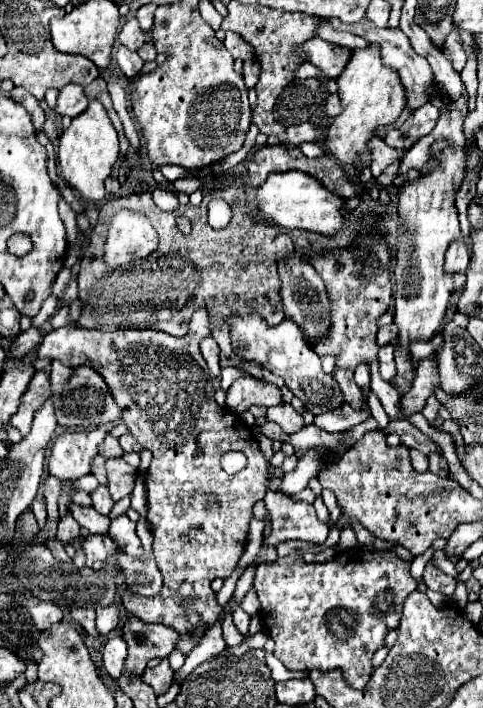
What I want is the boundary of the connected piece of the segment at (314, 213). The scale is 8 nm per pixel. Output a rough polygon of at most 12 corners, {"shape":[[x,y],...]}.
{"shape":[[303,171],[257,189],[265,221],[335,237],[343,199]]}

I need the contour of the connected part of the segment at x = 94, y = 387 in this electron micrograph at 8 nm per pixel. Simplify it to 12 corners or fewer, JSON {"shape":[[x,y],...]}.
{"shape":[[77,367],[53,395],[57,425],[97,429],[121,417],[109,387]]}

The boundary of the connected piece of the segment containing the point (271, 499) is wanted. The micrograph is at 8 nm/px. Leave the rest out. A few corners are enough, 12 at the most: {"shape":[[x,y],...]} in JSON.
{"shape":[[270,489],[267,545],[287,539],[325,543],[329,525],[313,505]]}

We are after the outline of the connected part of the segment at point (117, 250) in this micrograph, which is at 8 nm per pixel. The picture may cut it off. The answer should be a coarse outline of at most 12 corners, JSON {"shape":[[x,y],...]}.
{"shape":[[125,209],[105,241],[111,269],[141,261],[157,249],[145,215]]}

